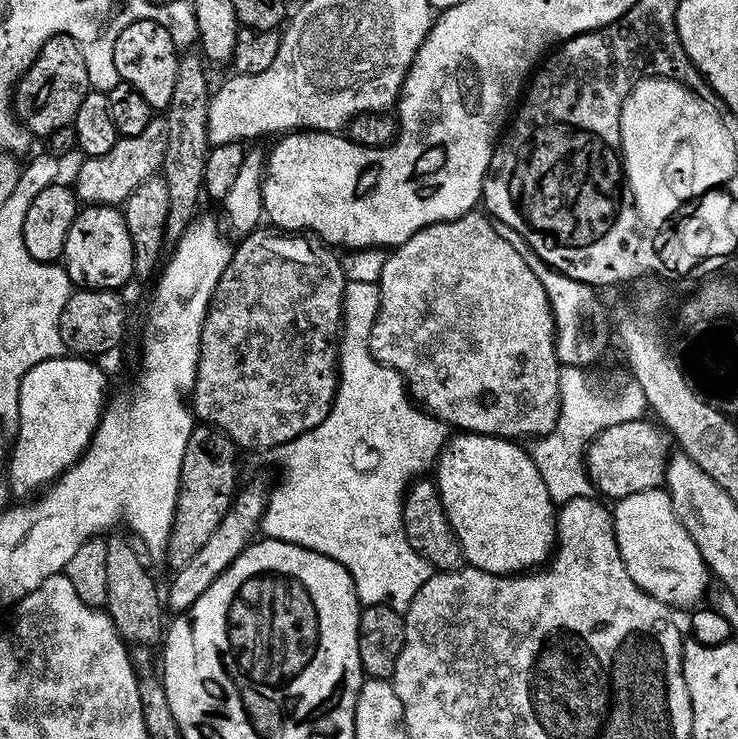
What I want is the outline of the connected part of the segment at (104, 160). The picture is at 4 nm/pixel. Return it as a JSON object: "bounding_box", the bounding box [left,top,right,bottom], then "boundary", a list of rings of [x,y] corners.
{"bounding_box":[74,118,167,205],"boundary":[[[153,118],[150,126],[146,126],[146,130],[142,130],[142,134],[121,136],[114,147],[106,150],[106,154],[81,159],[80,169],[76,172],[76,184],[74,183],[77,201],[83,202],[85,205],[123,205],[124,199],[135,188],[142,186],[142,182],[146,182],[163,169],[167,141],[167,123],[163,119]]]}

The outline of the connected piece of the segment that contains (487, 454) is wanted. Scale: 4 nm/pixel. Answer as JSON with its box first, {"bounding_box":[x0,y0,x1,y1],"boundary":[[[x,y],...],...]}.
{"bounding_box":[434,432,557,576],"boundary":[[[469,432],[467,434],[456,434],[449,439],[444,445],[443,452],[438,457],[438,463],[434,468],[434,479],[436,481],[436,489],[440,491],[442,498],[442,506],[446,510],[446,516],[450,522],[450,526],[454,530],[460,549],[464,555],[465,561],[471,567],[478,570],[486,570],[493,572],[499,576],[505,574],[520,574],[525,570],[535,569],[537,566],[543,565],[545,561],[551,557],[556,547],[556,513],[557,509],[552,502],[552,495],[548,492],[546,482],[542,478],[542,474],[538,470],[536,463],[532,461],[531,455],[527,451],[524,452],[519,448],[517,441],[512,438],[502,436],[482,436],[478,432]]]}

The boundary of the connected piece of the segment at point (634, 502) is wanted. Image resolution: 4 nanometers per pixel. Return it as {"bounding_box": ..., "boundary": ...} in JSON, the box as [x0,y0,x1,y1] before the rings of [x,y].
{"bounding_box":[611,487,709,610],"boundary":[[[663,487],[642,490],[615,501],[611,514],[622,562],[642,591],[676,610],[703,601],[700,599],[704,596],[704,576],[709,575],[708,566],[694,538],[674,514],[672,500]]]}

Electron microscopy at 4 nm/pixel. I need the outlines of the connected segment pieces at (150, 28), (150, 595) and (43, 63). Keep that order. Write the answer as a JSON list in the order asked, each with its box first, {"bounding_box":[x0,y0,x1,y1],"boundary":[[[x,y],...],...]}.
[{"bounding_box":[114,20,181,110],"boundary":[[[153,20],[130,22],[114,42],[114,66],[118,70],[121,81],[134,86],[134,90],[138,90],[138,94],[142,94],[146,102],[150,102],[153,110],[167,109],[172,103],[174,82],[178,82],[181,57],[181,53],[176,52],[176,49],[178,43],[169,25],[159,24]]]},{"bounding_box":[105,530,164,647],"boundary":[[[119,530],[106,537],[106,588],[105,609],[115,624],[116,632],[125,643],[133,647],[159,645],[164,636],[164,600],[151,576],[140,560],[135,548]]]},{"bounding_box":[14,36,90,138],"boundary":[[[51,36],[41,46],[32,64],[24,71],[14,89],[14,112],[19,123],[29,128],[34,135],[46,138],[54,130],[67,128],[82,106],[82,98],[90,90],[86,62],[82,50],[69,36]]]}]

